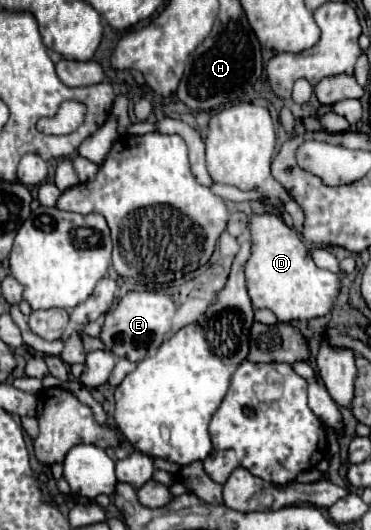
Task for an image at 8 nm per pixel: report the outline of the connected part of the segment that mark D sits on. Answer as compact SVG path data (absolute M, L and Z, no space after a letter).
M251 213L249 215L249 241L251 241L251 255L245 263L245 283L255 309L271 309L279 321L303 321L313 317L323 317L331 311L333 301L339 293L341 281L327 269L319 269L313 263L311 249L301 241L295 229L287 227L279 215L271 213Z

